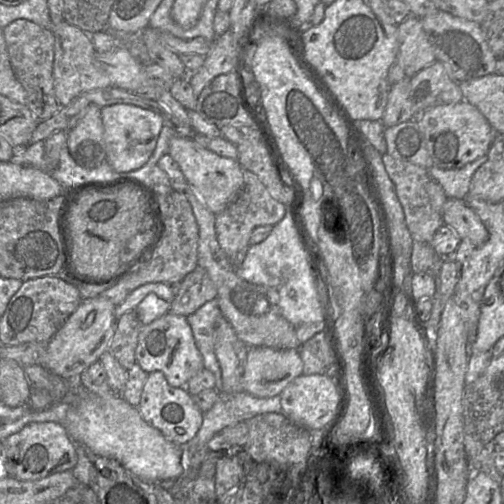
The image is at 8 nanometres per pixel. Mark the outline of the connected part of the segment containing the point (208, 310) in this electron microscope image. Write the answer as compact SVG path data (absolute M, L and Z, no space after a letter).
M216 299L203 304L194 313L186 316L191 327L195 344L203 357L204 368L211 372L216 380L218 392L222 387L221 368L214 351L214 323L221 313Z

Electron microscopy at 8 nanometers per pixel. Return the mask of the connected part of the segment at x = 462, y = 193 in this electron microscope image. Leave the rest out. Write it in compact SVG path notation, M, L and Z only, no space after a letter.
M488 155L459 169L429 168L429 175L443 188L447 198L465 199L474 173L488 160Z

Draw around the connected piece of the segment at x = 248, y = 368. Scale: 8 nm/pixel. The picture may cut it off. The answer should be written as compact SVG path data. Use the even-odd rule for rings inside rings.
M249 347L241 378L242 391L261 398L278 396L302 372L298 350Z

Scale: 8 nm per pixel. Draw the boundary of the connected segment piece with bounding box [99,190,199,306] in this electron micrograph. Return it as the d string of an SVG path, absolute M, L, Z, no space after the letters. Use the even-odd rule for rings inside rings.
M176 190L167 195L147 192L146 196L147 214L151 217L151 240L138 255L137 263L119 278L114 286L99 295L110 300L116 306L141 285L155 282L175 285L198 266L199 230L186 196Z

